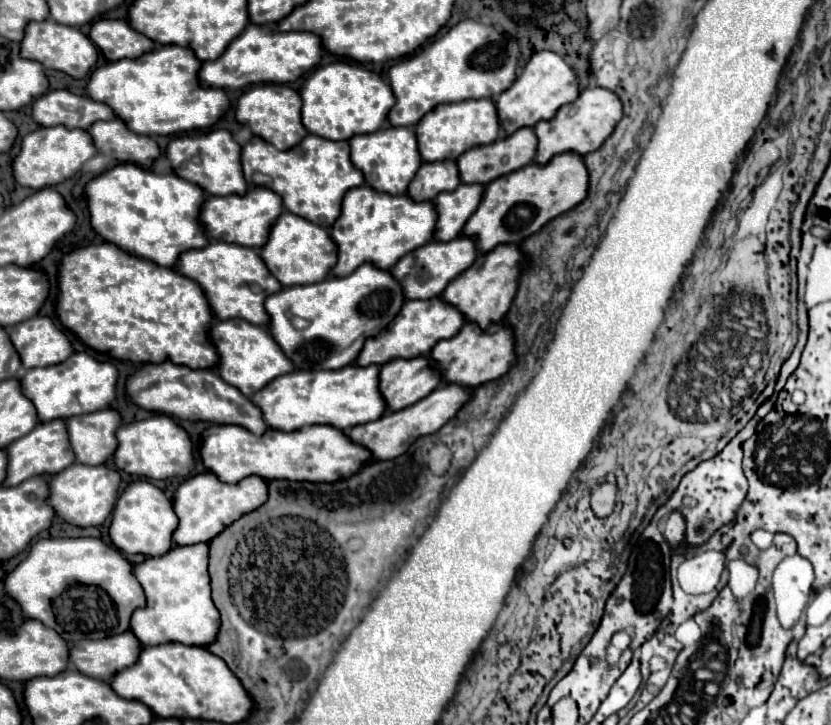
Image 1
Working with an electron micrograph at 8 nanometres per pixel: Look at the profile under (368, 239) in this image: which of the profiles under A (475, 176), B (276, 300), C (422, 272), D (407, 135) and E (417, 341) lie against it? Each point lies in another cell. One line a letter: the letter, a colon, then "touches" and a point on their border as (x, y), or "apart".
A: apart
B: touches (359, 267)
C: touches (410, 251)
D: touches (382, 193)
E: apart

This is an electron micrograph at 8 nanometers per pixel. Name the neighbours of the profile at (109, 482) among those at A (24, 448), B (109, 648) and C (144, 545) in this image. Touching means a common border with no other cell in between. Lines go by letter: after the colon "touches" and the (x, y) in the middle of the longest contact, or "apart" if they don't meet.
A: touches (62, 470)
B: apart
C: touches (113, 505)

